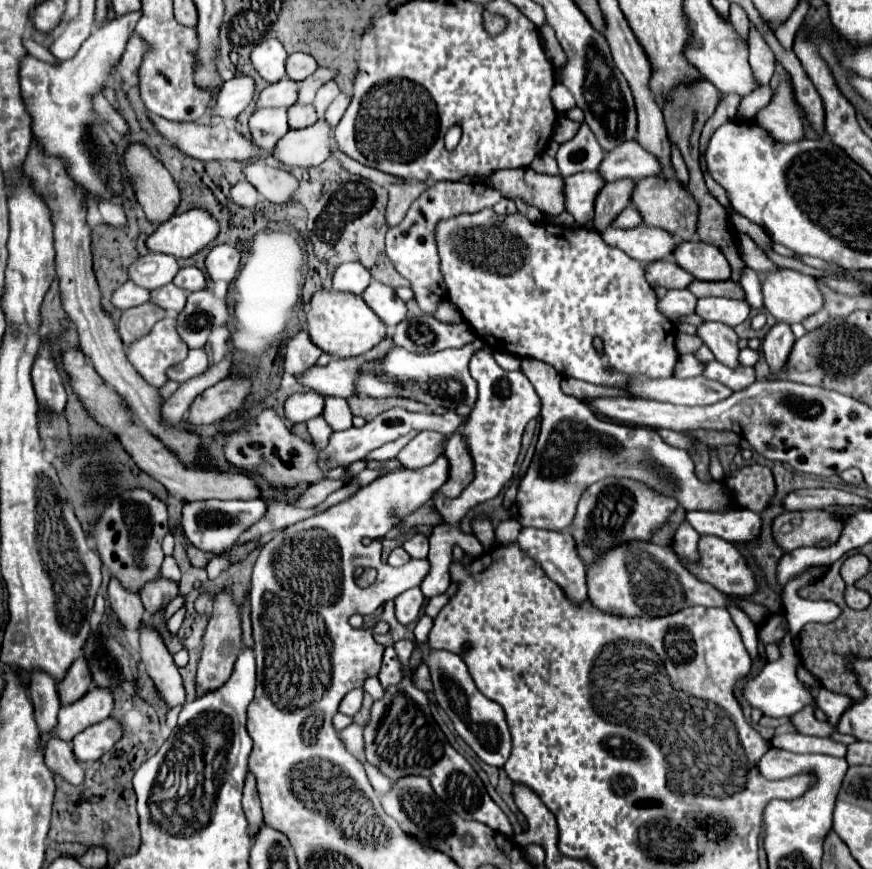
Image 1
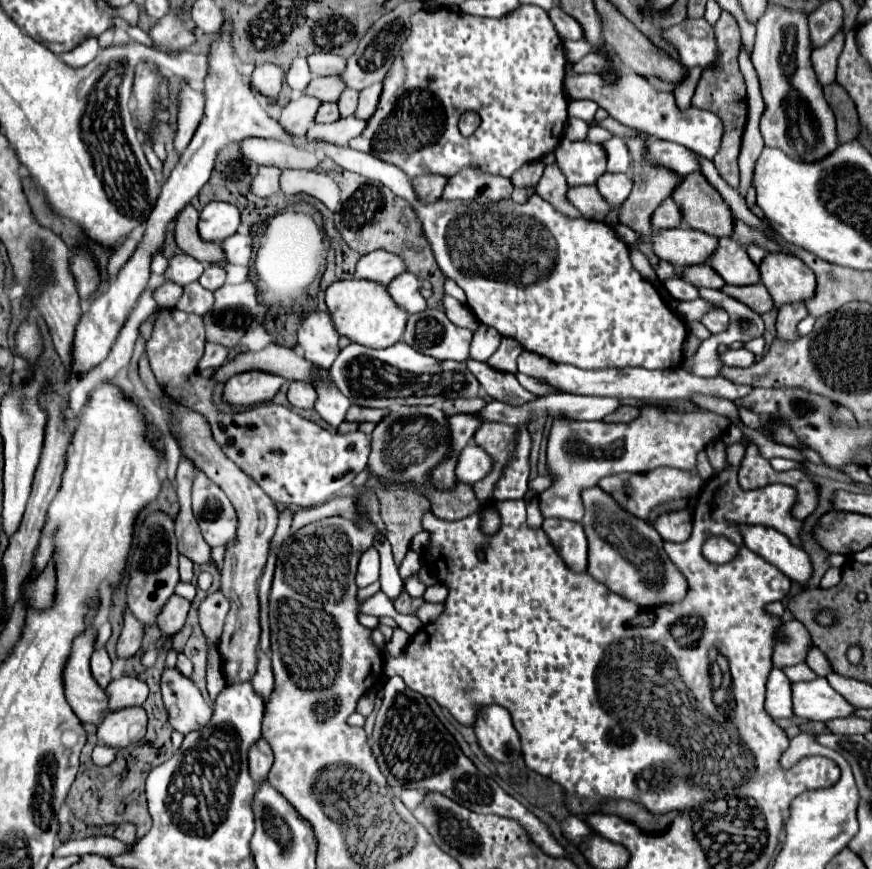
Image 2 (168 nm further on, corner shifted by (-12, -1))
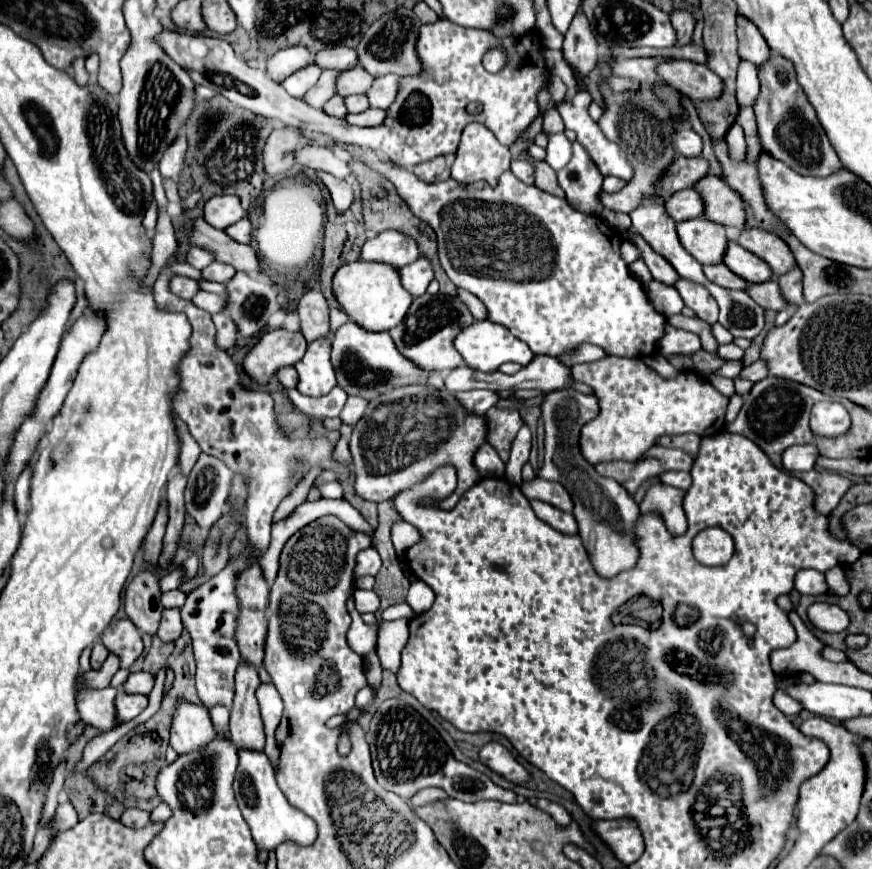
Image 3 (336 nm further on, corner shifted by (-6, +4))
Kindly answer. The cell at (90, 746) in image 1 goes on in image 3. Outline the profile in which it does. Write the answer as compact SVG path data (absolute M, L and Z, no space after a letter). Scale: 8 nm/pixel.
M120 690L118 696L116 696L116 720L118 720L118 724L134 720L146 706L148 706L146 696L142 696L142 694L126 694L126 692Z

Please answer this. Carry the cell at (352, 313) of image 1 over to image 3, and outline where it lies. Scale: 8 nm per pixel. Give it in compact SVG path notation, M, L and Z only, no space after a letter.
M356 260L344 264L332 278L332 292L348 318L354 324L360 324L360 328L372 332L388 332L390 328L400 324L400 320L406 316L408 306L412 304L412 296L400 284L398 270L378 262Z

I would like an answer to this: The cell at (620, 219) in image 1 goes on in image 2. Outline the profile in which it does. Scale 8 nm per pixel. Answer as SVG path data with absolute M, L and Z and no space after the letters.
M670 197L666 201L662 201L662 205L654 211L652 217L652 225L654 229L672 229L672 227L680 227L682 225L682 211L680 205Z

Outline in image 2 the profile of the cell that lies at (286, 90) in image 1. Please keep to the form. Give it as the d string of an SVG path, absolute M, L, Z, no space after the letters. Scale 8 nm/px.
M316 77L310 83L310 89L306 93L320 97L322 101L338 101L342 91L346 89L346 83L342 77Z

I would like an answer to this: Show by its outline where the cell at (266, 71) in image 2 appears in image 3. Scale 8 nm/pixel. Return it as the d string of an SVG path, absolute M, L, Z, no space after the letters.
M292 46L292 48L278 50L274 56L270 56L266 60L266 72L272 80L282 82L294 70L298 70L300 66L304 66L308 62L314 62L314 56L304 46Z

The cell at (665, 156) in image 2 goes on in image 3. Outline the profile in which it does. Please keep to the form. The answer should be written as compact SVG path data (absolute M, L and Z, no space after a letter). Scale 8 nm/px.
M682 128L672 136L674 152L686 158L696 158L702 154L702 138L692 128Z

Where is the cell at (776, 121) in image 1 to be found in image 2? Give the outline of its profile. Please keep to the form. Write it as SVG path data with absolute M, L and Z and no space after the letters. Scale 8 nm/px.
M768 5L756 29L758 33L752 63L760 79L760 91L766 105L760 119L764 145L776 147L788 157L804 163L814 163L828 157L840 143L834 113L824 99L822 85L810 61L812 47L808 37L808 19L802 17L802 13L788 13L788 9Z

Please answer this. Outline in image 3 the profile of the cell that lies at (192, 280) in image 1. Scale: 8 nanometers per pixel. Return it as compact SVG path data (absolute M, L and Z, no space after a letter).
M212 262L208 264L208 268L202 270L202 278L210 280L210 282L228 282L234 276L234 268L228 264L220 264L220 262Z

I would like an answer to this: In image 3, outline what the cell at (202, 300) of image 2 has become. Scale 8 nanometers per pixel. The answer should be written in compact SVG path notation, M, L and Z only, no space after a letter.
M200 290L200 292L192 298L192 302L194 302L198 308L202 308L202 310L206 310L206 312L210 312L210 314L216 314L216 312L220 312L220 310L224 308L224 298L222 298L222 296L212 294L212 292L204 292L204 290Z

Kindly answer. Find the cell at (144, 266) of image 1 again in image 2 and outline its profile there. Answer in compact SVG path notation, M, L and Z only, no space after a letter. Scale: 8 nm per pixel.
M182 253L182 255L176 255L170 259L170 267L164 273L164 279L174 281L178 285L188 285L192 281L198 281L202 271L204 271L204 267L200 261Z

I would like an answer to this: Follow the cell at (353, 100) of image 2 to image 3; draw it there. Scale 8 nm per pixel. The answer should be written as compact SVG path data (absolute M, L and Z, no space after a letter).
M354 94L344 98L348 112L364 112L368 108L368 98L364 94Z

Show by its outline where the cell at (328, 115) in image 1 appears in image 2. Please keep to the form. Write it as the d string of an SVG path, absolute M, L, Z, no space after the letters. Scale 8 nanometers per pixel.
M374 83L374 85L366 87L360 93L360 103L358 103L358 109L356 109L356 117L370 119L374 115L374 111L378 109L380 93L382 93L382 83Z

